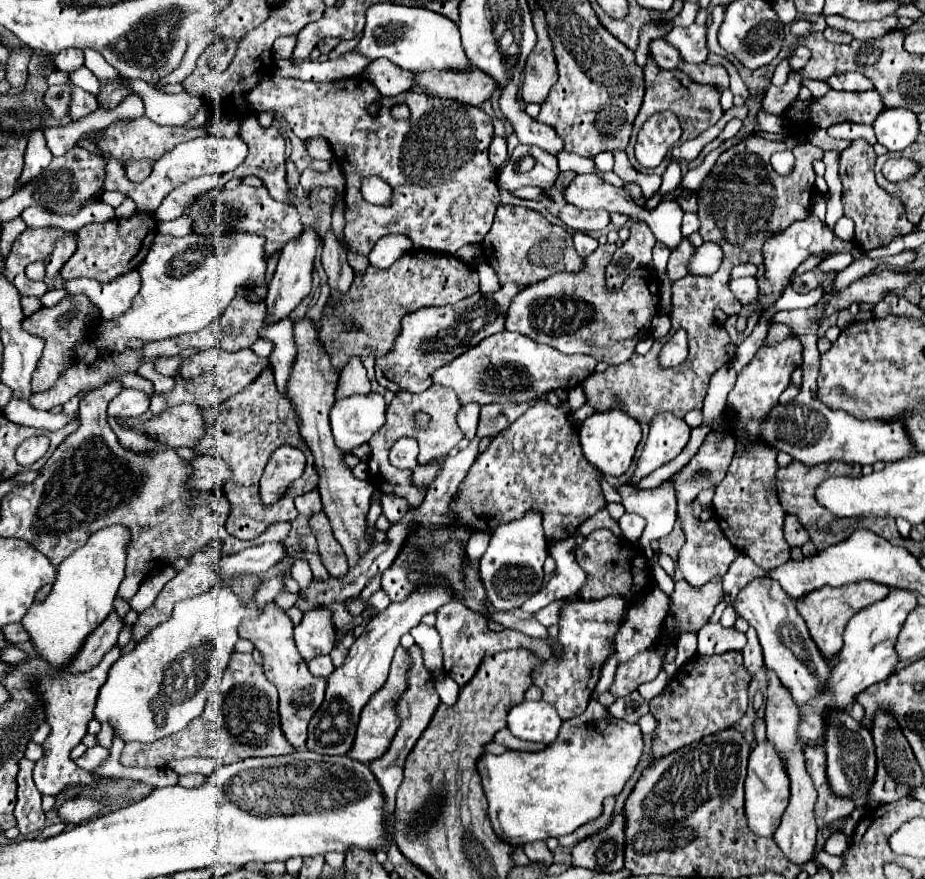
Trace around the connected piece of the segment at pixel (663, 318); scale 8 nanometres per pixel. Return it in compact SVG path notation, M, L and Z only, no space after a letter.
M665 312L655 314L655 318L651 320L651 328L653 328L653 338L663 338L665 334L669 334L669 316Z

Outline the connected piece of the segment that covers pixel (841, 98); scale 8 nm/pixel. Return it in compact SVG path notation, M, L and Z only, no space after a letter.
M829 90L825 96L813 100L811 124L815 128L829 128L841 122L871 124L883 110L883 102L875 90L867 92L837 92Z

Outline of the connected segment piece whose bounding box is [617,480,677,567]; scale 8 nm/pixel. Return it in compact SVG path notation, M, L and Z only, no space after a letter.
M665 480L659 488L653 488L653 490L633 490L633 486L617 486L617 492L623 496L623 506L625 506L627 512L635 512L635 514L639 514L647 520L647 528L645 528L639 544L641 544L642 553L649 560L649 566L652 567L654 553L651 549L651 542L671 534L671 530L675 526L675 520L677 520L677 508L675 508L677 506L677 494L675 494L675 488L669 480Z

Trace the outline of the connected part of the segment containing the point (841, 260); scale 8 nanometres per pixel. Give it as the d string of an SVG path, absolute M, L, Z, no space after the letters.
M845 252L845 254L835 254L835 256L829 256L829 258L825 258L821 264L819 264L819 268L823 270L823 272L829 272L829 270L835 270L835 272L841 272L843 268L847 268L849 264L853 262L853 256L849 254L849 252Z

